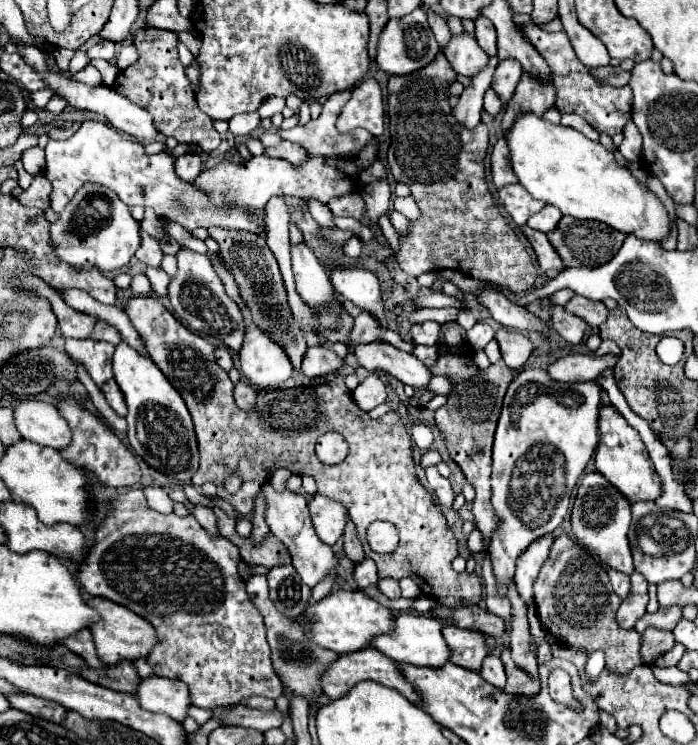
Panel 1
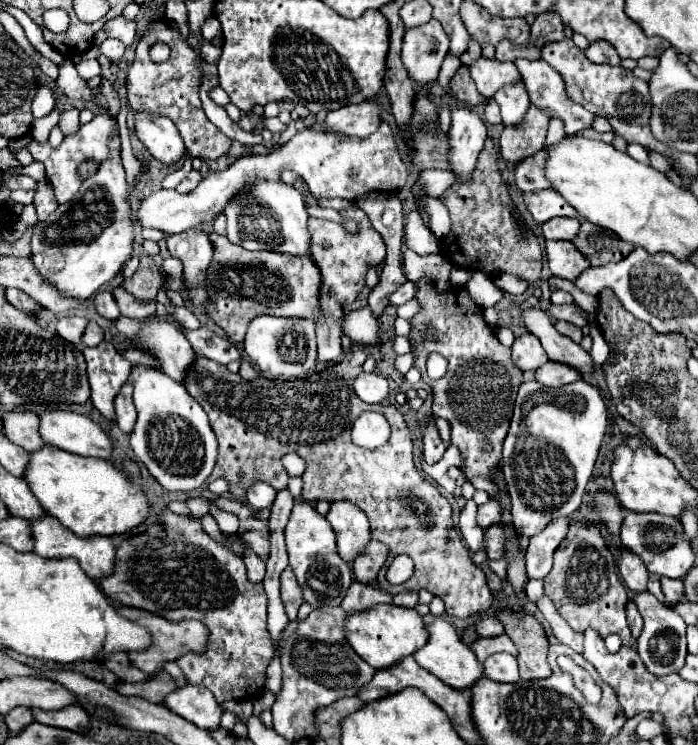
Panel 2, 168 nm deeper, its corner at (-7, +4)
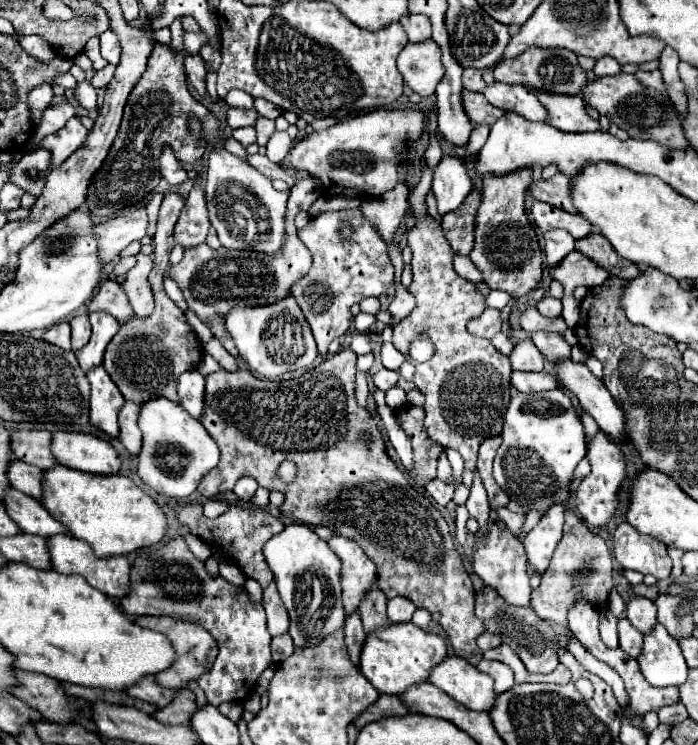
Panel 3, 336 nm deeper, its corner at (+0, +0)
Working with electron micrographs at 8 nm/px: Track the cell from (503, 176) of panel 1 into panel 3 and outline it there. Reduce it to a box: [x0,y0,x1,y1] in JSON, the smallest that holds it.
[530,173,578,213]

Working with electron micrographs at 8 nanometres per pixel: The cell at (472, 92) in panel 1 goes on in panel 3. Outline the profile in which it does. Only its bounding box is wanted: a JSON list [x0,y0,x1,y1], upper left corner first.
[432,157,472,215]

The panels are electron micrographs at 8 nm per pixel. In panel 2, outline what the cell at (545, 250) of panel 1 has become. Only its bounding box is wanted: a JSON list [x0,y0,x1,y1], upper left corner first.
[545,241,589,281]

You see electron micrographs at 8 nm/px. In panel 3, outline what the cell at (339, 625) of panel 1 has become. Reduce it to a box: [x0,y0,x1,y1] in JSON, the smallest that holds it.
[360,623,448,695]

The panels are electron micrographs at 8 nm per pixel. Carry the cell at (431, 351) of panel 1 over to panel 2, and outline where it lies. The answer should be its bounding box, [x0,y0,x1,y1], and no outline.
[395,353,415,375]

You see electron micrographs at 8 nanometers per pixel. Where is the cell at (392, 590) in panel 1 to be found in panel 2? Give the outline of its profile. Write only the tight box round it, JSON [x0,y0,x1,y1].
[393,591,417,607]

